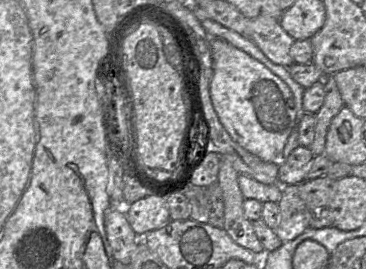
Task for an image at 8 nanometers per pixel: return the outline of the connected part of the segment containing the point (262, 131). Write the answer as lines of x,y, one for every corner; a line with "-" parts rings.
210,38
213,75
210,96
220,122
232,139
264,161
280,161
286,141
298,125
289,86
263,63
222,38

